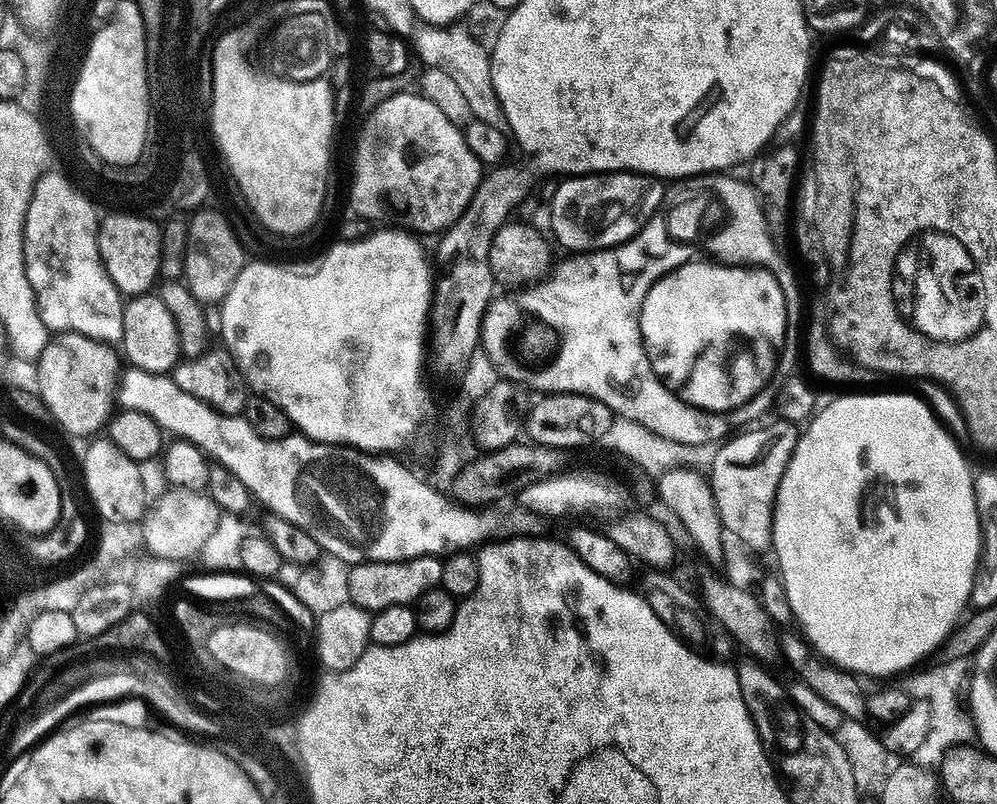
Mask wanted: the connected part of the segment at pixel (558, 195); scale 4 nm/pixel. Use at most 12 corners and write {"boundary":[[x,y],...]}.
{"boundary":[[640,172],[569,176],[550,236],[572,254],[629,240],[664,201]]}

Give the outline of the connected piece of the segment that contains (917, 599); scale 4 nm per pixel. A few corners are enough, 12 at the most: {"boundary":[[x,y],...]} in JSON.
{"boundary":[[908,392],[830,401],[772,511],[820,660],[907,673],[969,607],[974,472]]}

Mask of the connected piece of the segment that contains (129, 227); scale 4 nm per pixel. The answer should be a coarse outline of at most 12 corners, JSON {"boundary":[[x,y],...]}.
{"boundary":[[130,210],[100,220],[98,254],[125,297],[160,276],[161,225]]}

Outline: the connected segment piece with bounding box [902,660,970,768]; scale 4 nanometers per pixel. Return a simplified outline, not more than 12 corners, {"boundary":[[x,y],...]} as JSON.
{"boundary":[[968,660],[940,662],[903,681],[911,699],[927,699],[931,726],[913,763],[939,767],[970,736],[958,691]]}

